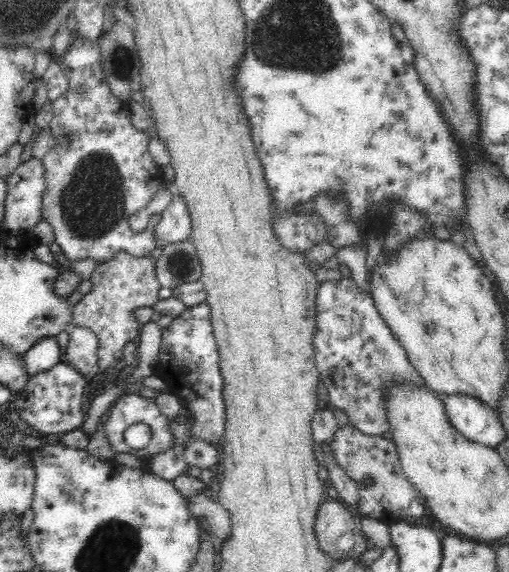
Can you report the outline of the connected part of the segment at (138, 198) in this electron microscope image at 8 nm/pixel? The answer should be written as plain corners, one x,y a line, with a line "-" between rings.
76,37
71,46
67,49
66,54
63,56
62,67
63,72
66,74
66,79
68,80
68,89
65,93
62,93
58,99
52,102
52,119
49,123
48,130
50,134
54,136
54,147
46,153
46,155
41,159
42,166
44,166
44,178
45,178
45,191
42,193
42,201
40,203
40,219
48,221
52,226
55,240
60,246
60,251
70,261
80,261
83,259
92,259
98,264
103,264
104,262
110,261
120,250
125,251
127,254
133,255
134,257
148,257
152,250
154,249
154,227
156,227
161,214
154,214
149,218
147,226
141,231
135,233
130,228
128,224
128,219
130,215
145,209
148,203
152,201
155,193
159,192
161,189
161,184
163,183
163,174
161,173
161,167
154,163
153,157
149,152
149,140
145,132
138,131
128,115
127,104
118,100
114,95
110,94
110,88
108,88
108,82
104,80
104,74
102,74
102,68
100,68
100,62
98,62
99,56
99,46
96,42
91,40
80,39

